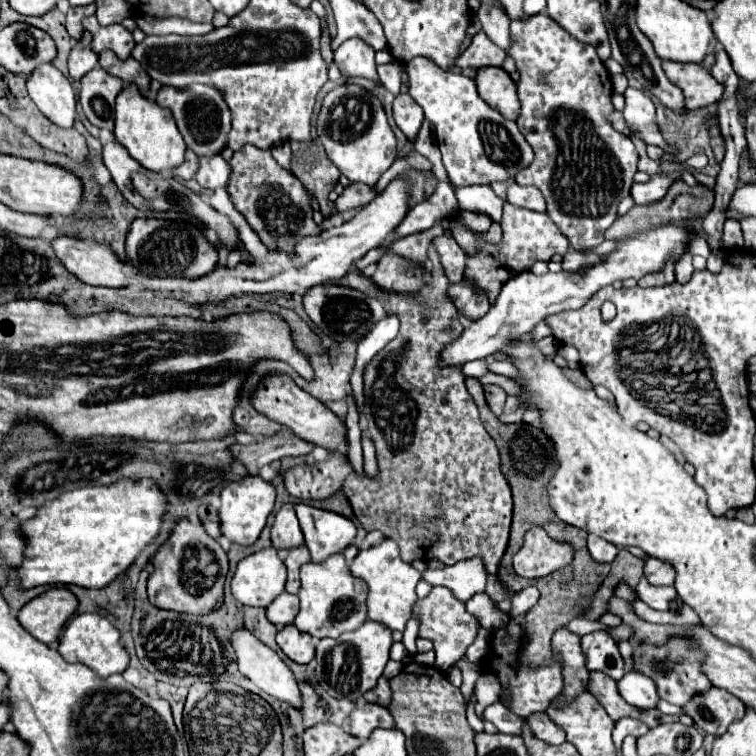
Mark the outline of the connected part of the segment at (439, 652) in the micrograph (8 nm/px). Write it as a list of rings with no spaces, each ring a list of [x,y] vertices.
[[[434,587],[428,597],[418,599],[418,603],[414,607],[414,617],[420,619],[420,633],[418,635],[434,641],[436,667],[442,671],[446,671],[460,657],[464,657],[466,649],[476,639],[478,629],[480,629],[480,623],[466,611],[466,603],[456,599],[448,587]]]

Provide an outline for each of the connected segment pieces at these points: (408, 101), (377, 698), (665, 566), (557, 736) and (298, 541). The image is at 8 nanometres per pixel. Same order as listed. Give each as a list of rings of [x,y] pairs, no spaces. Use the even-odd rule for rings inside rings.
[[[400,93],[396,99],[394,99],[394,105],[392,105],[392,111],[394,111],[394,121],[396,125],[402,129],[402,133],[414,141],[416,139],[416,133],[424,121],[424,111],[418,103],[414,103],[414,99],[408,95],[408,93]]]
[[[382,675],[378,679],[378,685],[374,689],[370,689],[364,697],[366,697],[368,703],[378,703],[378,705],[384,705],[386,707],[390,703],[390,697],[392,697],[392,689],[390,689],[388,679]]]
[[[652,557],[646,561],[644,573],[652,585],[674,585],[676,571],[668,561],[660,561],[660,559]]]
[[[537,712],[527,718],[534,735],[551,745],[560,745],[566,741],[563,729],[551,721],[546,712]]]
[[[286,503],[274,519],[272,525],[272,545],[276,549],[294,549],[304,545],[304,535],[294,511],[294,505]]]

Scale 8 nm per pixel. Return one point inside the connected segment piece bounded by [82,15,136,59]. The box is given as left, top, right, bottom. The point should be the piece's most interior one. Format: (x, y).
(114, 37)

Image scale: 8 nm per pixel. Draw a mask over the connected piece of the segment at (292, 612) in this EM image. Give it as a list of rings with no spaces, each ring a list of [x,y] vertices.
[[[282,593],[280,597],[276,597],[268,609],[266,615],[270,619],[270,623],[274,623],[276,627],[284,627],[288,623],[292,623],[298,615],[298,595],[292,593]]]

